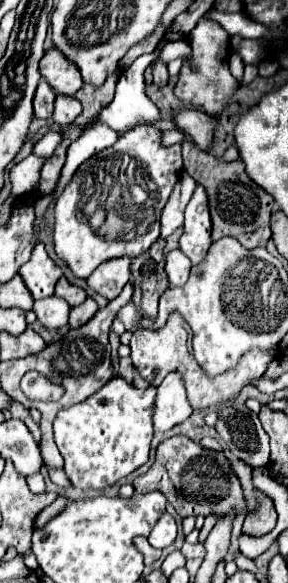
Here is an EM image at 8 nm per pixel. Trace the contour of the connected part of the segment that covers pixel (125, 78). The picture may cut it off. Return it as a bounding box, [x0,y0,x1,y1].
[91,45,159,131]

